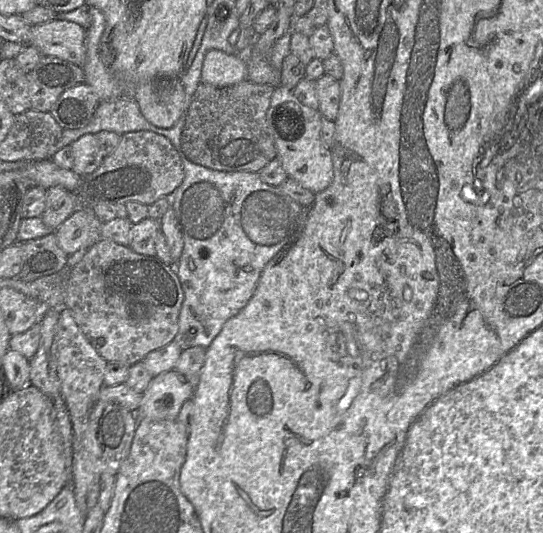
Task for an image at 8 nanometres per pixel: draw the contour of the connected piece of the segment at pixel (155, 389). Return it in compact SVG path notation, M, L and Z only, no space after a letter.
M176 370L161 373L153 377L142 392L136 415L138 418L174 420L182 405L193 396L194 389Z

